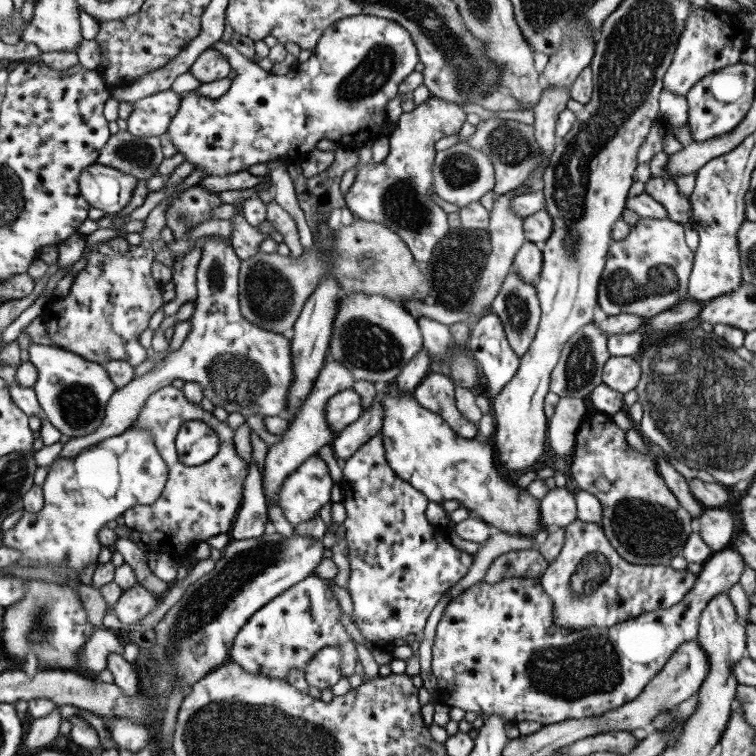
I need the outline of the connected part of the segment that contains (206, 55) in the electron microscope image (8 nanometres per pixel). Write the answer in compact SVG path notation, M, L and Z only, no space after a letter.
M206 49L193 61L188 73L200 83L221 80L231 72L228 60L215 49Z

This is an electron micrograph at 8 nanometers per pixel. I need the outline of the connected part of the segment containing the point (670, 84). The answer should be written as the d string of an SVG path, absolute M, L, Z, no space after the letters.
M691 6L685 27L677 39L671 62L662 76L662 88L675 96L683 97L687 91L710 72L739 61L739 54L747 48L750 30L736 14L723 11L718 7Z

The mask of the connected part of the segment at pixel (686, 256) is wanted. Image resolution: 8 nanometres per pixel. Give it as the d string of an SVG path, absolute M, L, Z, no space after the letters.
M638 218L621 241L612 241L598 285L597 304L606 316L632 314L649 318L687 298L694 252L684 242L684 230L667 218Z

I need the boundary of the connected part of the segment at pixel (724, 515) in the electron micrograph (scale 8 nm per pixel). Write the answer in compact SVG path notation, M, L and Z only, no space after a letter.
M731 508L706 510L703 518L695 522L694 528L706 547L713 552L722 550L733 539L733 521Z

